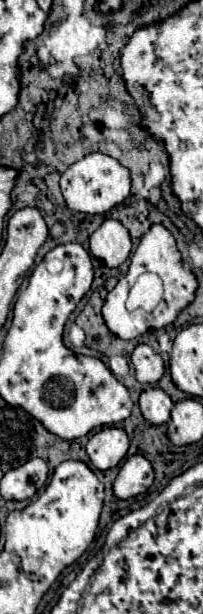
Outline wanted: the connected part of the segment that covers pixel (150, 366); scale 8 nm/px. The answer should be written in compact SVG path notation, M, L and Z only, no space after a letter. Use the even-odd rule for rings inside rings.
M139 344L133 350L131 362L135 366L135 378L141 384L155 384L155 382L159 382L159 378L165 372L163 358L157 352L153 352L153 348L147 344Z

